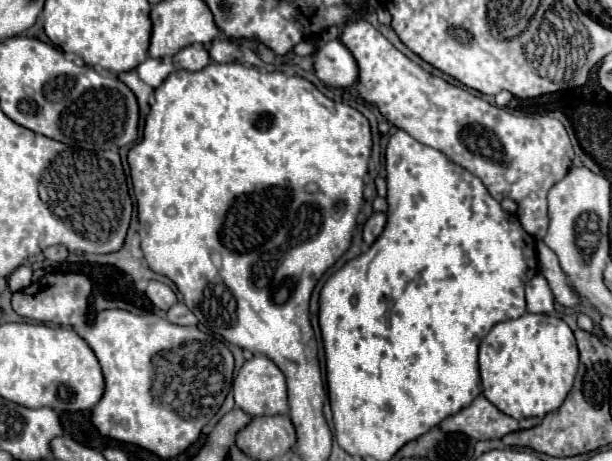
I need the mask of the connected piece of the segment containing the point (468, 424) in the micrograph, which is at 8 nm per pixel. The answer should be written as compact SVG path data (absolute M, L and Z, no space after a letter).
M478 395L468 407L458 411L456 415L446 417L438 427L444 433L466 433L472 439L484 441L484 439L500 439L506 433L522 431L536 427L542 419L514 419L498 411L484 395Z

